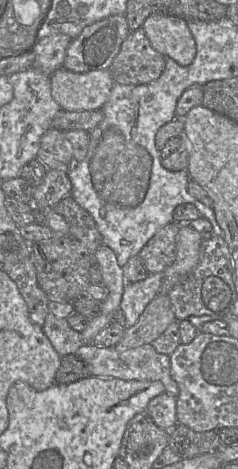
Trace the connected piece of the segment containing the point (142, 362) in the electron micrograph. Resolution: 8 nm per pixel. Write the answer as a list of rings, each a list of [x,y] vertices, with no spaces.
[[[93,343],[83,344],[75,353],[85,363],[88,374],[95,377],[113,377],[122,380],[160,381],[166,392],[177,397],[179,388],[170,374],[170,356],[158,353],[152,344],[137,348],[117,349],[115,347],[98,347]]]

